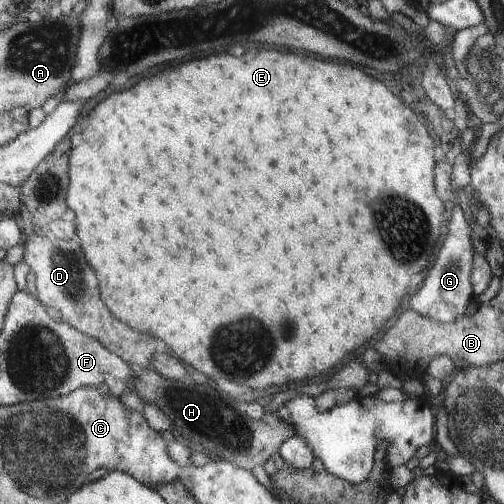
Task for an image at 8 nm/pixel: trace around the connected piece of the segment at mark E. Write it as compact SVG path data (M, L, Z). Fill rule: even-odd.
M273 48L257 50L257 52L245 52L241 56L231 56L231 54L225 54L225 52L223 54L213 54L213 56L203 56L203 58L195 58L195 60L171 66L169 70L163 68L163 70L147 76L147 78L143 78L143 76L140 76L140 78L141 80L138 79L133 86L129 86L126 90L109 94L109 96L103 98L85 116L85 128L79 131L81 142L69 149L67 162L69 184L67 184L65 202L75 214L75 236L79 240L79 246L81 246L81 252L83 252L87 264L93 268L93 272L97 276L97 290L99 290L99 296L107 310L129 328L163 340L169 348L170 354L177 360L181 360L183 364L193 366L195 370L202 372L209 378L229 380L229 382L247 386L253 392L268 386L282 386L286 382L295 382L295 380L309 380L309 378L313 378L318 374L325 374L331 368L337 368L346 354L365 344L367 340L373 338L375 334L379 334L388 325L404 304L401 298L405 296L407 284L413 290L419 288L419 284L423 282L423 278L427 273L425 264L431 256L431 250L433 250L434 255L439 243L437 238L439 238L439 229L444 225L444 212L441 200L437 198L433 188L433 167L435 166L437 153L434 150L433 140L427 133L424 121L419 120L411 112L411 109L407 108L397 96L393 96L379 80L367 76L359 68L353 68L349 64L339 64L339 62L325 62L325 60L317 60L317 58L311 58L311 56L299 56L299 54L293 54L293 52L279 52L279 50L273 50ZM227 296L241 296L241 298L237 298L237 300L229 298L229 300L233 300L233 304L229 304L227 310L221 310L221 298L225 300Z

